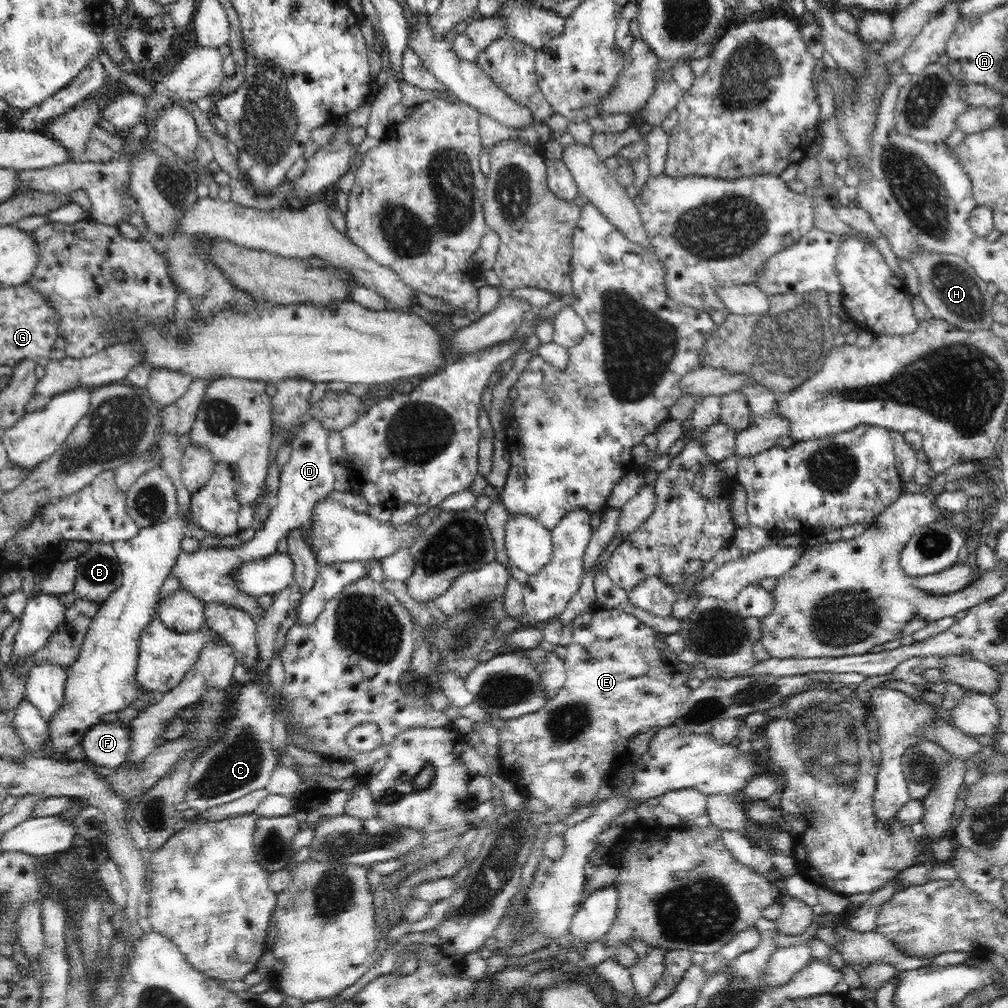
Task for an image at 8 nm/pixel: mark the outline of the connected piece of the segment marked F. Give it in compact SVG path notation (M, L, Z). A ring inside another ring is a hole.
M118 720L94 724L82 740L85 757L106 768L120 768L129 753L131 737L128 726Z

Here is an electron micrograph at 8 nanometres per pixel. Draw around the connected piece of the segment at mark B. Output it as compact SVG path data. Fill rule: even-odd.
M92 541L77 565L72 591L81 600L102 604L121 585L123 568L111 543Z

